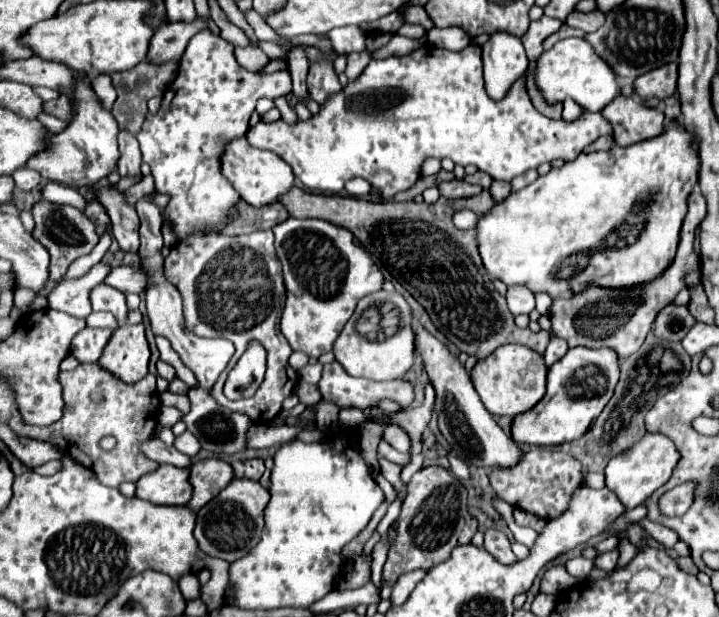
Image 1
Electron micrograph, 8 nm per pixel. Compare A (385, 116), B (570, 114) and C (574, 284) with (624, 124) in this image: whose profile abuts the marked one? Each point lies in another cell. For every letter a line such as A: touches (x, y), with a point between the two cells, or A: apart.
A: touches (607, 121)
B: apart
C: touches (643, 140)

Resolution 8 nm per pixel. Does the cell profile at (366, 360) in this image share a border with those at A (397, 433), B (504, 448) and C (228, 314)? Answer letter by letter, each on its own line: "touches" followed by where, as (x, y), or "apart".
A: apart
B: touches (413, 336)
C: apart

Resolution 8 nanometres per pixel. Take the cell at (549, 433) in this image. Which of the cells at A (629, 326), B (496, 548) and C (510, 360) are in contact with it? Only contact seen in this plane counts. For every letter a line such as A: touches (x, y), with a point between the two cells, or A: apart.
A: touches (597, 348)
B: apart
C: touches (539, 400)

